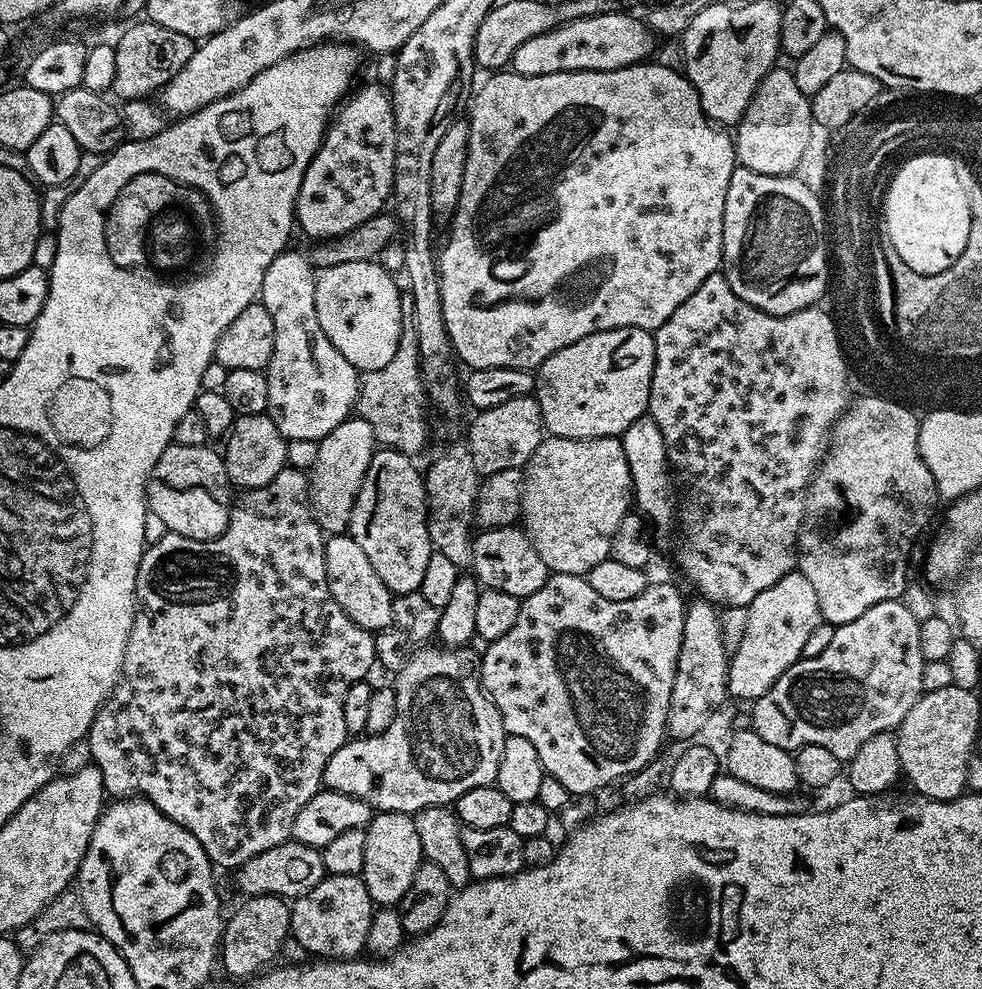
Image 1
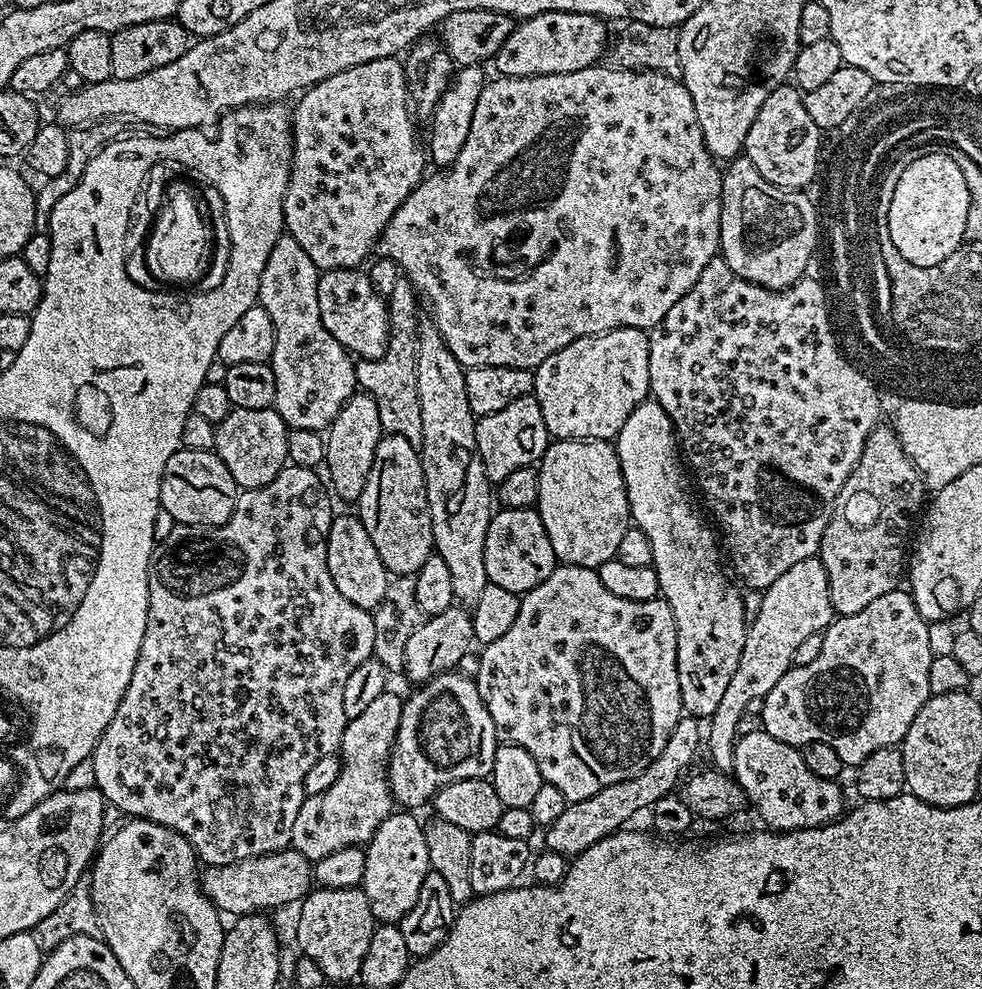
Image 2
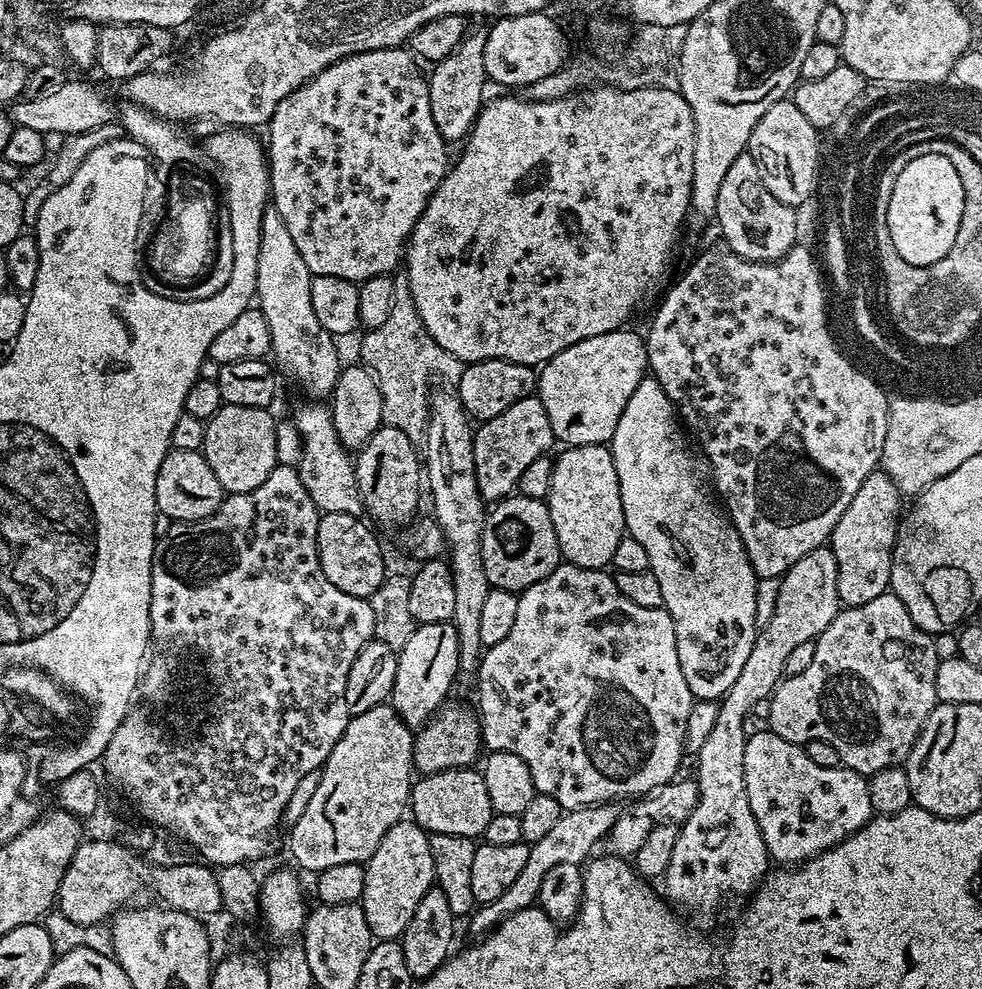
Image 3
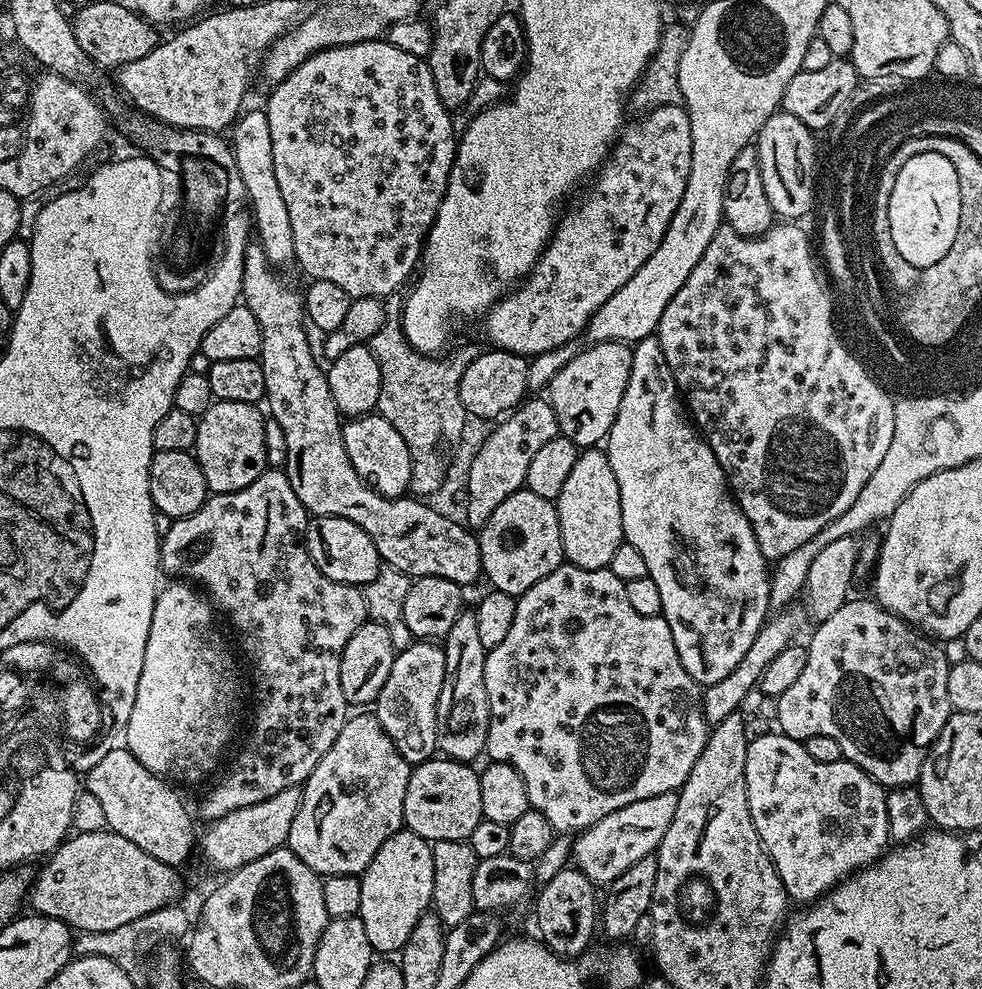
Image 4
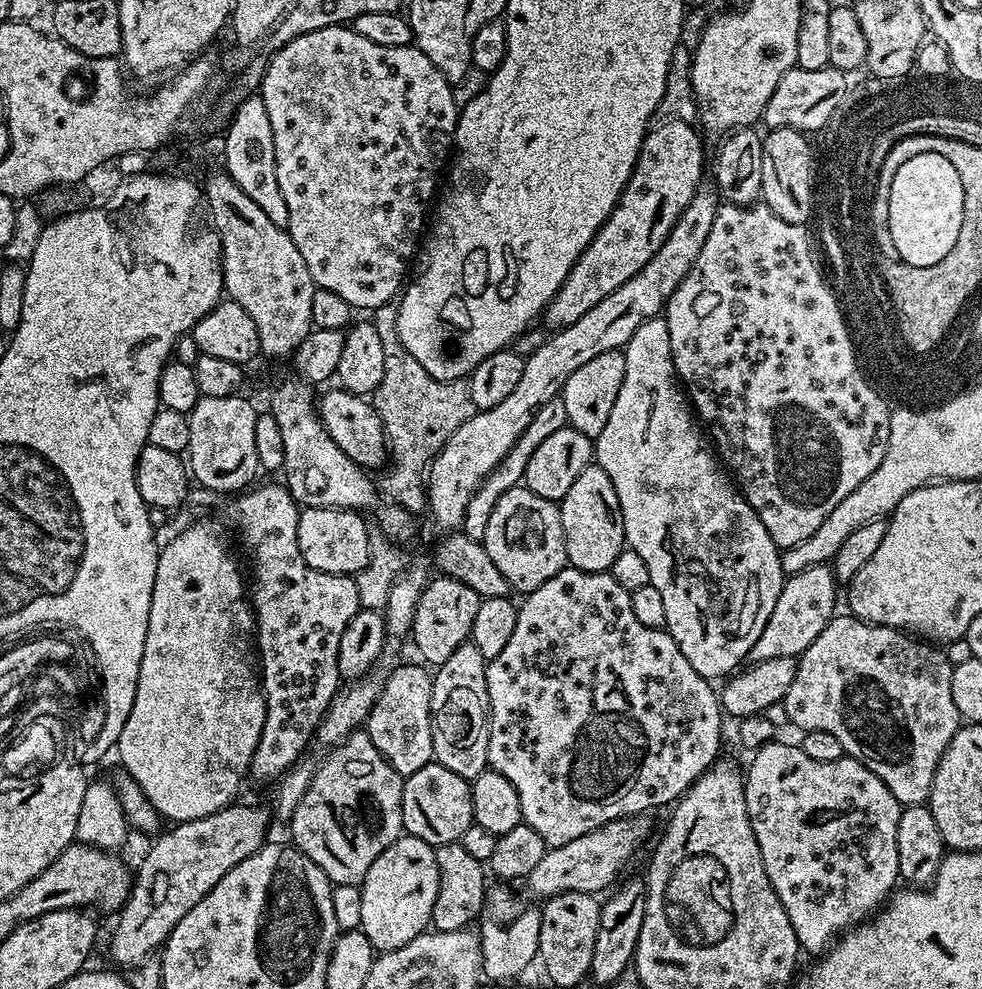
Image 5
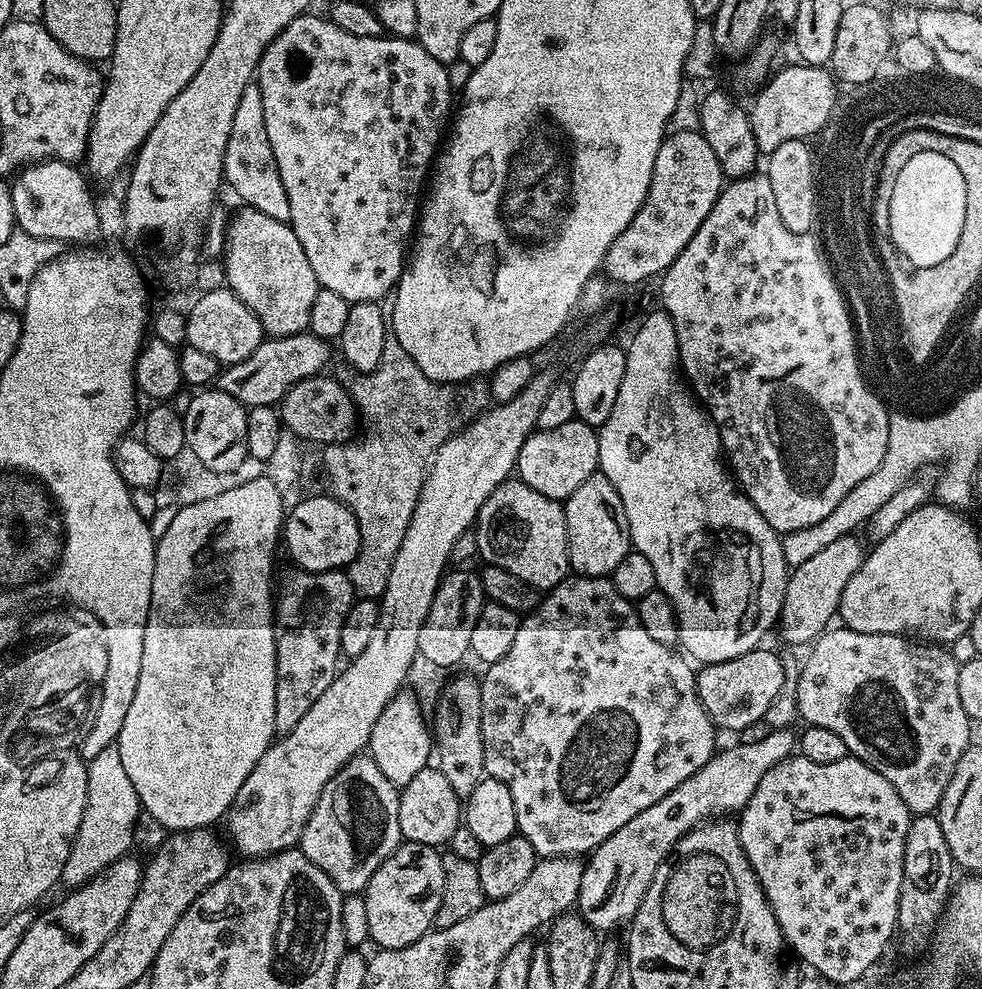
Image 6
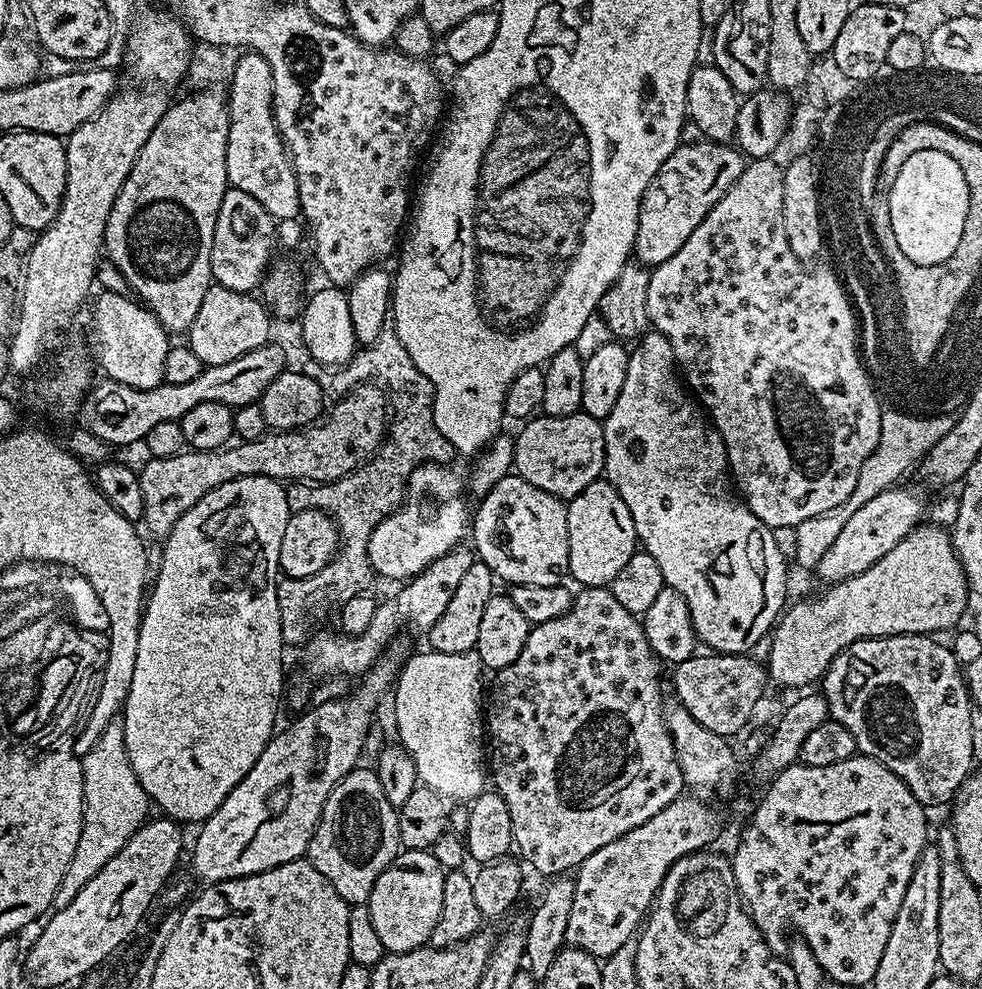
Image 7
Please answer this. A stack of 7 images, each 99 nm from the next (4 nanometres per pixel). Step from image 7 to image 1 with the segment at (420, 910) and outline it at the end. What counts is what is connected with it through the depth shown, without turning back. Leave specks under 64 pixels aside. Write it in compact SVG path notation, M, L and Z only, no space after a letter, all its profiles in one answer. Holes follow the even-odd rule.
M376 812L366 825L366 862L362 873L366 882L366 890L370 890L370 898L376 906L396 906L401 898L410 890L410 882L414 882L414 874L424 860L422 842L418 842L418 829L415 828L412 816L406 812Z

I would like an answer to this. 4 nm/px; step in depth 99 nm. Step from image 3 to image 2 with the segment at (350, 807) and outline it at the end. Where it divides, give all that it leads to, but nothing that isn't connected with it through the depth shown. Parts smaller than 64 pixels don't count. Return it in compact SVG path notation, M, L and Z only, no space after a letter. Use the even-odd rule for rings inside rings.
M386 690L378 694L378 698L372 699L370 706L366 706L366 710L358 714L358 718L349 720L338 749L338 756L342 761L338 778L334 778L330 790L307 797L304 805L298 810L298 818L294 818L291 847L301 852L307 860L315 862L318 858L326 858L326 854L334 854L334 850L342 850L342 846L367 845L378 826L382 826L384 819L392 815L394 801L392 792L388 789L386 765L389 756L392 755L392 747L398 734L398 722L402 722L403 709L402 696L392 690Z

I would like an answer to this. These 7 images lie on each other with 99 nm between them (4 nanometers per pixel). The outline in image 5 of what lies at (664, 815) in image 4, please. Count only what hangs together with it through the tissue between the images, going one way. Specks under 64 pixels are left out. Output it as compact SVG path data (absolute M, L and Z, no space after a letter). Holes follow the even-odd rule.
M648 814L623 816L621 820L612 820L574 842L566 842L557 848L549 847L542 862L530 870L526 885L539 898L562 894L564 891L582 891L600 894L600 891L619 874L624 863L644 844L644 839L652 832L652 819Z

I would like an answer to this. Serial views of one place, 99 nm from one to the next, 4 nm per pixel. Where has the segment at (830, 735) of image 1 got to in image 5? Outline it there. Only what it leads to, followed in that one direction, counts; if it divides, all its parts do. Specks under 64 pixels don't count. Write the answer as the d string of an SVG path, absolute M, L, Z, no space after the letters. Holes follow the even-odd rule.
M851 614L840 615L833 615L826 630L798 658L794 682L790 682L783 699L788 723L797 724L804 732L826 730L826 734L834 734L842 742L845 757L857 760L882 778L886 790L902 806L925 803L938 762L946 746L950 746L950 738L962 726L954 694L950 694L953 666L946 652L935 643L913 638L899 628L868 624Z

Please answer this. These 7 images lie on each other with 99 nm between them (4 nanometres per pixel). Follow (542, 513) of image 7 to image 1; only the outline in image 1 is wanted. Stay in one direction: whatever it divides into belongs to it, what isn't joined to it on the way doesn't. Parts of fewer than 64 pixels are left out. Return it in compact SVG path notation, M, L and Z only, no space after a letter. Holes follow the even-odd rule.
M520 526L483 529L472 543L470 568L484 588L502 590L521 598L534 594L534 590L542 587L550 575L548 564L536 549L532 537Z

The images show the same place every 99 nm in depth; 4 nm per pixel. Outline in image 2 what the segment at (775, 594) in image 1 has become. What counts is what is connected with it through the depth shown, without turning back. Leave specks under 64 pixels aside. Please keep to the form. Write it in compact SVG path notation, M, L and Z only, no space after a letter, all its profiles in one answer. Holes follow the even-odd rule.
M819 555L802 558L795 566L790 566L782 578L774 578L768 588L763 589L762 606L758 606L758 616L748 624L746 642L738 658L738 670L718 702L718 710L706 724L706 752L711 767L731 773L734 762L734 746L738 739L738 718L746 710L746 705L753 698L764 698L778 686L778 678L793 667L792 659L798 646L810 634L823 632L834 619L830 602L830 582L826 578L826 568L822 566Z

